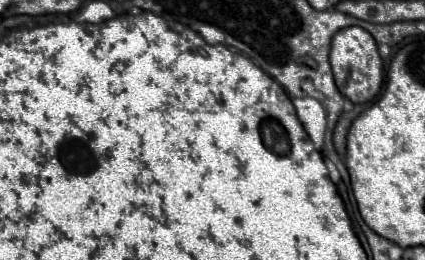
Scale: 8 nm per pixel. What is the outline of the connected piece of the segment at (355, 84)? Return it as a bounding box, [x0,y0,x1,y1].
[331,27,383,103]

